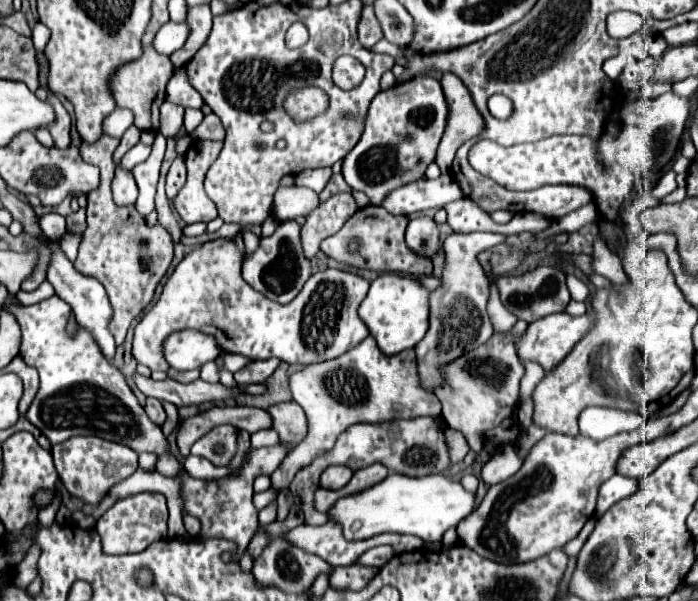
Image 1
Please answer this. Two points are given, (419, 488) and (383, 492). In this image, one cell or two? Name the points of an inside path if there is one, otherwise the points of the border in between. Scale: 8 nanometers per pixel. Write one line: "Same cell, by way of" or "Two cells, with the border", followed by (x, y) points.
Same cell, by way of (401, 487)

